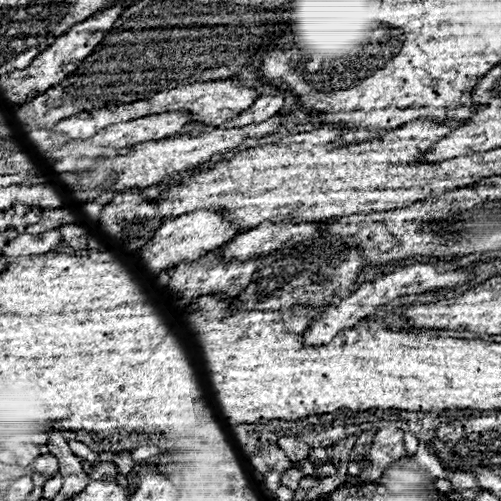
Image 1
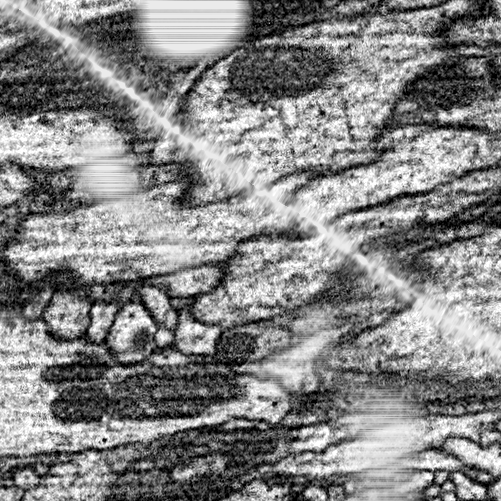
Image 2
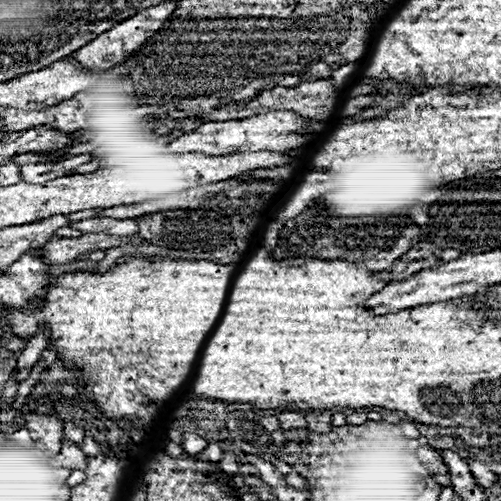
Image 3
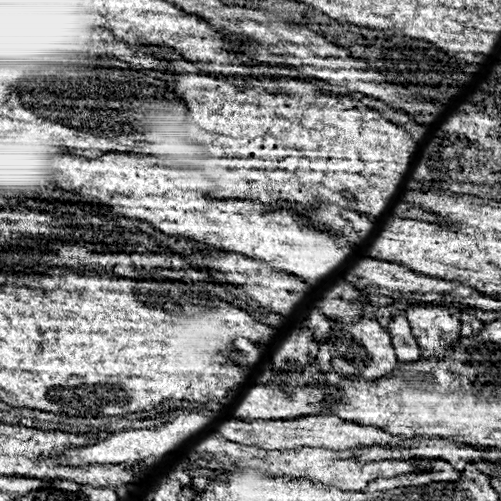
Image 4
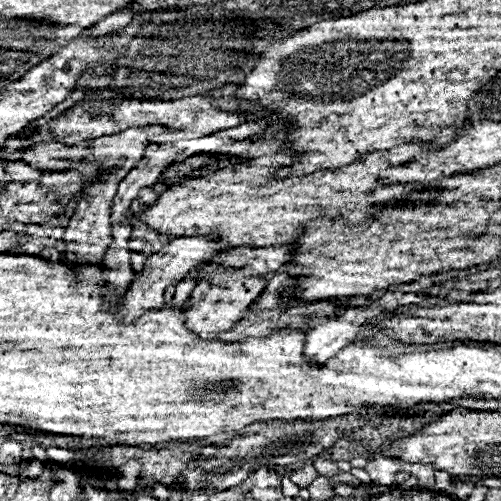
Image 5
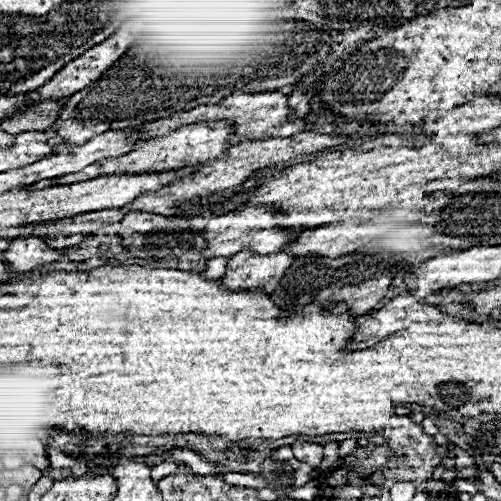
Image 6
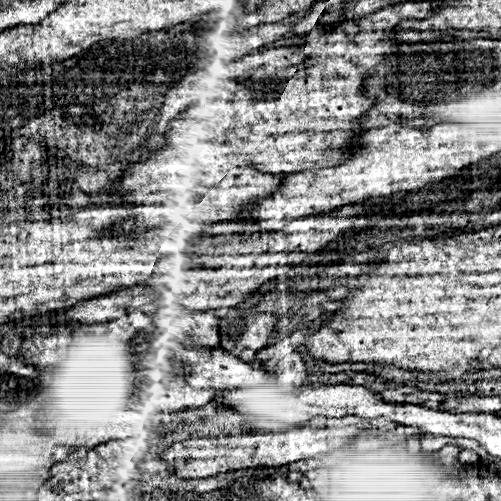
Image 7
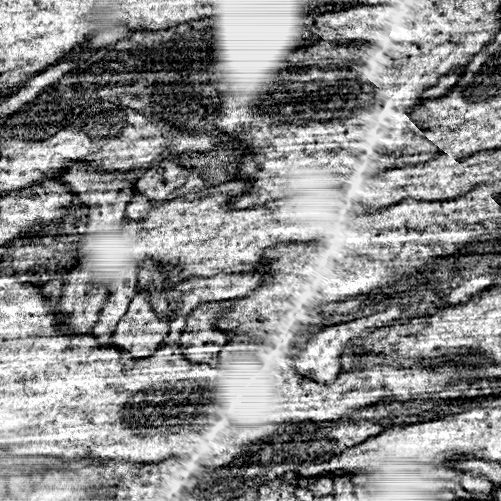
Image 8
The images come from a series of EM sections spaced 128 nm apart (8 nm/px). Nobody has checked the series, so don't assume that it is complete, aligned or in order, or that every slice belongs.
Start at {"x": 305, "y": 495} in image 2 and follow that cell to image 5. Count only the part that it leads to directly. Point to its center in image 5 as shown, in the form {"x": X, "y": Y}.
{"x": 302, "y": 478}

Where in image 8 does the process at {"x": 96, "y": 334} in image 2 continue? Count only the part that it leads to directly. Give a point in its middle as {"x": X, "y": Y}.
{"x": 123, "y": 288}

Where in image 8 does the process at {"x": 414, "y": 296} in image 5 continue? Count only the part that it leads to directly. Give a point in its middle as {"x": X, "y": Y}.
{"x": 321, "y": 353}

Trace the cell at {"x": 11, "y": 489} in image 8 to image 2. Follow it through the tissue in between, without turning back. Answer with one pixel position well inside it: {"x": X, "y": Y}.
{"x": 27, "y": 478}

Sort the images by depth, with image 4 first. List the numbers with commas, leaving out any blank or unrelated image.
4, 7, 2, 8, 5, 1, 6, 3

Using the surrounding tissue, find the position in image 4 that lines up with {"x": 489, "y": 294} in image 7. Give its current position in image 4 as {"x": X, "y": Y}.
{"x": 31, "y": 322}

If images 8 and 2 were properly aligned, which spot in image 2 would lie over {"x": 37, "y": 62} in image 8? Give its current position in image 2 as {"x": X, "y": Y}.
{"x": 38, "y": 47}

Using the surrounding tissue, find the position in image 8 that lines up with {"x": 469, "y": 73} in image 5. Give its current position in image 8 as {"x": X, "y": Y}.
{"x": 462, "y": 55}

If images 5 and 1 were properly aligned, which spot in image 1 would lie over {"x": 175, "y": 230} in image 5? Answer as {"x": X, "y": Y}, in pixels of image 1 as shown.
{"x": 146, "y": 231}

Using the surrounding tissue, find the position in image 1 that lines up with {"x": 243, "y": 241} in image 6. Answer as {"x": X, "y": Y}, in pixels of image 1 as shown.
{"x": 225, "y": 223}

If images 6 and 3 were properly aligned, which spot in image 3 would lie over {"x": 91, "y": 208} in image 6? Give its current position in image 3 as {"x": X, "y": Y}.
{"x": 105, "y": 201}

